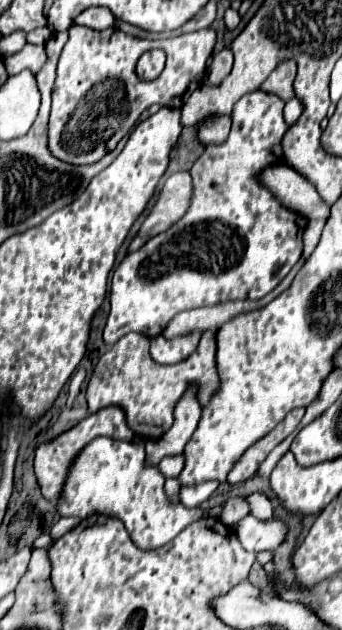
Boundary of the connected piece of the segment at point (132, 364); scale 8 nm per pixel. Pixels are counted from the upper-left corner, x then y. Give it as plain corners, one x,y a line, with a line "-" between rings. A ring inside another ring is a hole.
203,332
199,348
191,358
179,364
161,366
149,354
149,338
143,338
139,334
127,334
127,338
121,338
115,346
111,346
95,366
95,372
87,386
89,412
95,412
111,404
123,406
131,430
141,440
161,438
171,428
173,410
191,384
197,386
197,400
201,406
207,406
213,394
219,390
215,346
215,334

